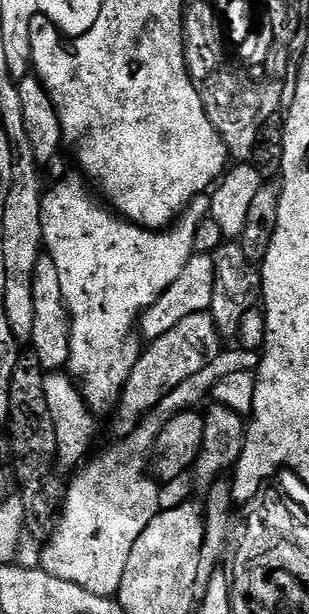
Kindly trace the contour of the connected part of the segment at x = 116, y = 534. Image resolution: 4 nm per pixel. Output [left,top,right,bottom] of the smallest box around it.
[41,347,259,597]

